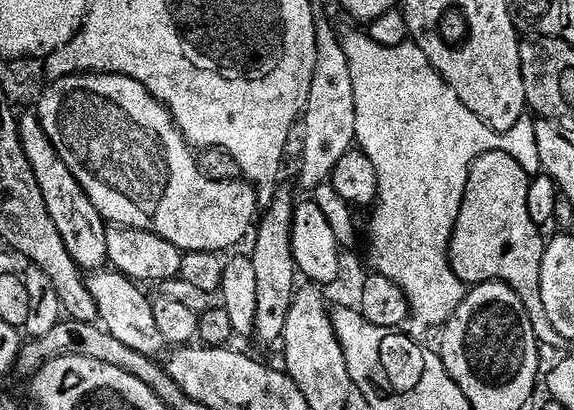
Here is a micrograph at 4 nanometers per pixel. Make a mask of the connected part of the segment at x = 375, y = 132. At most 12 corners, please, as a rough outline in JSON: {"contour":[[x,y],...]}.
{"contour":[[340,39],[374,164],[370,264],[422,324],[466,297],[450,240],[472,166],[536,156],[413,42]]}

